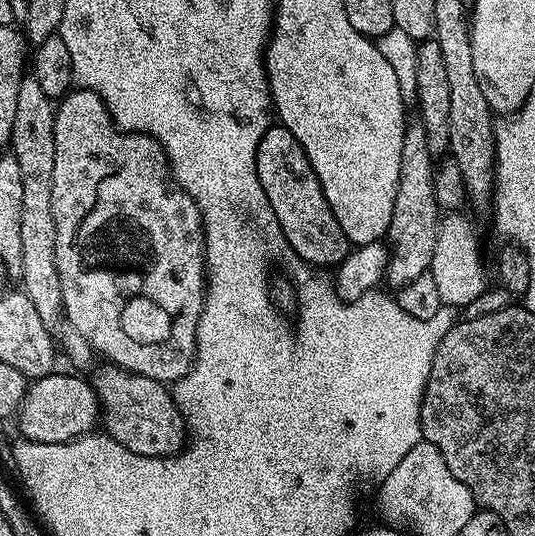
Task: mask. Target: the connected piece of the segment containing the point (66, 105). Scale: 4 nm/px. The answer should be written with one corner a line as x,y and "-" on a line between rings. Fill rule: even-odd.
74,89
62,96
57,104
54,113
54,135
55,135
55,168
52,176
52,220
55,221
56,241
55,241
55,265
60,277
60,293
62,294
62,309
64,319
70,322
73,334
84,337
88,341
88,345
94,348
99,356
102,355
103,360
109,361
115,367
122,367
126,371
131,371
133,375
143,375
144,377
152,377
161,383
172,385
178,379
184,378
190,372
190,366
194,363
194,356
198,349
198,322
200,321
200,313
202,306
206,300
206,260
204,258
204,248
202,246
202,218
200,217
200,209
196,205
196,201
192,197
188,197
188,193
183,191
177,183
174,182
169,166
166,162
166,154
160,144
154,140
153,135
143,135
140,131
120,131
114,126
114,119
108,113
108,109
104,105
104,101
95,91
87,91
85,89

